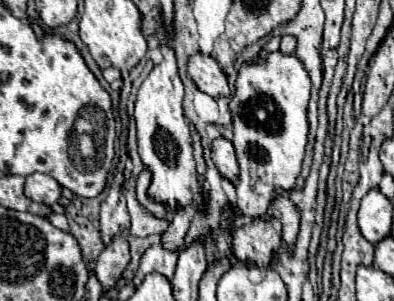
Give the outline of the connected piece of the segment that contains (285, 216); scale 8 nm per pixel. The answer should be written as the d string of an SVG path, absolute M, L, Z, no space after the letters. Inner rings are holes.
M280 193L274 201L272 201L272 205L270 205L270 209L272 207L276 207L278 211L280 211L280 223L282 223L282 239L292 247L294 245L294 239L296 239L296 233L298 233L298 221L300 221L300 217L298 217L298 211L296 211L296 207L294 207L294 203L290 201L290 197L288 197L288 193Z

